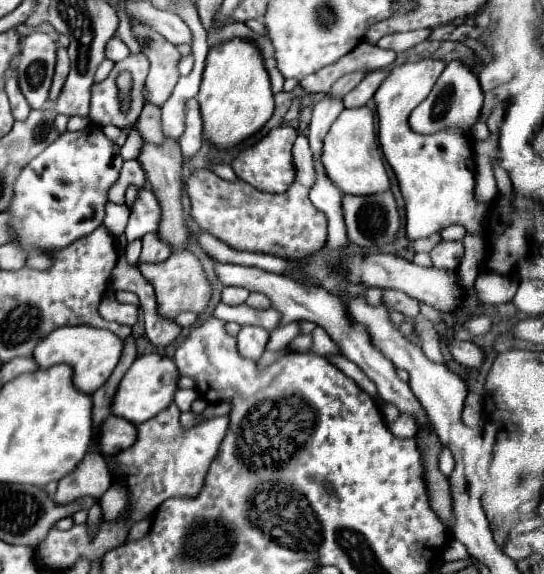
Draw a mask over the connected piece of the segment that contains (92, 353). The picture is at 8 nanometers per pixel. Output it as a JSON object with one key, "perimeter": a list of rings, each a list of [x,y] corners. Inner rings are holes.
{"perimeter":[[[68,326],[54,330],[48,338],[40,340],[34,350],[34,360],[40,368],[48,368],[52,364],[70,364],[74,368],[74,382],[78,390],[86,394],[94,394],[112,374],[124,350],[124,340],[120,340],[110,330],[92,328],[92,326]]]}

